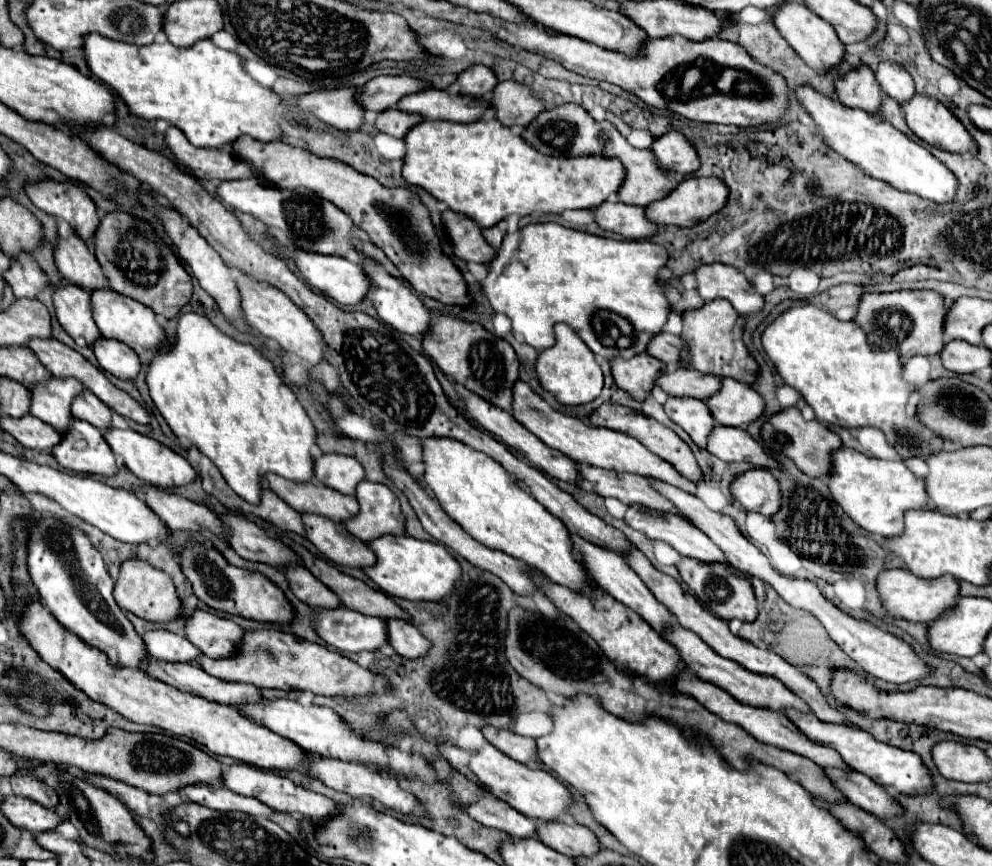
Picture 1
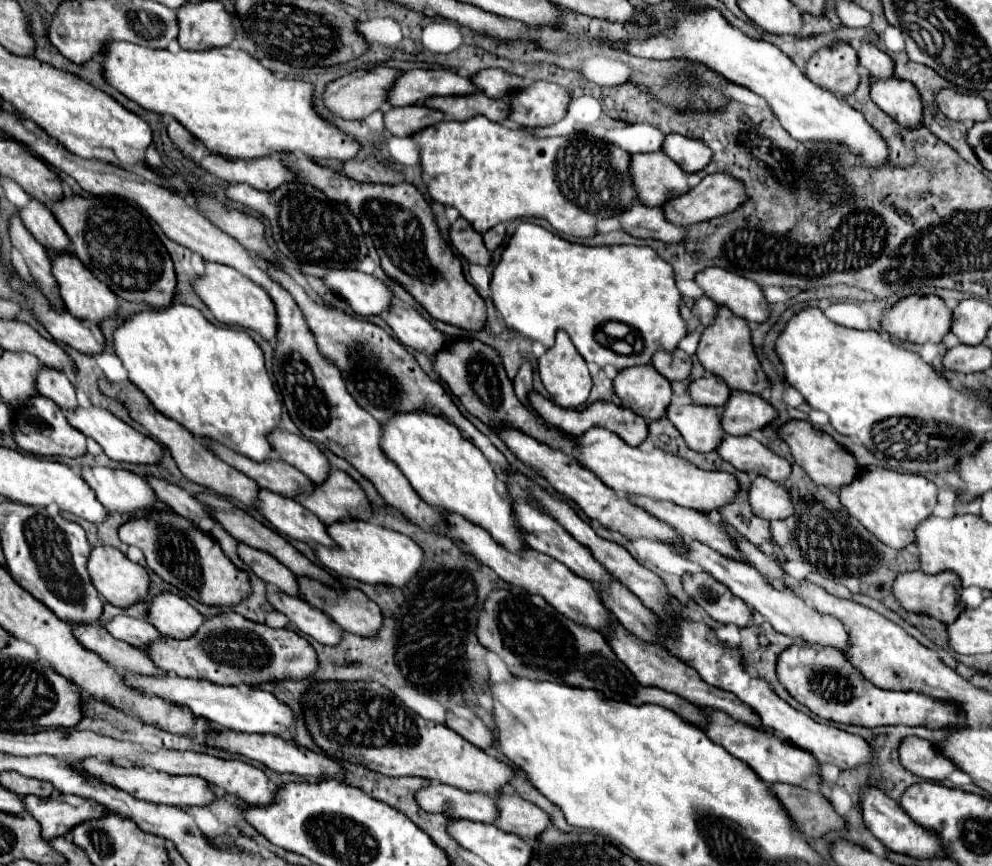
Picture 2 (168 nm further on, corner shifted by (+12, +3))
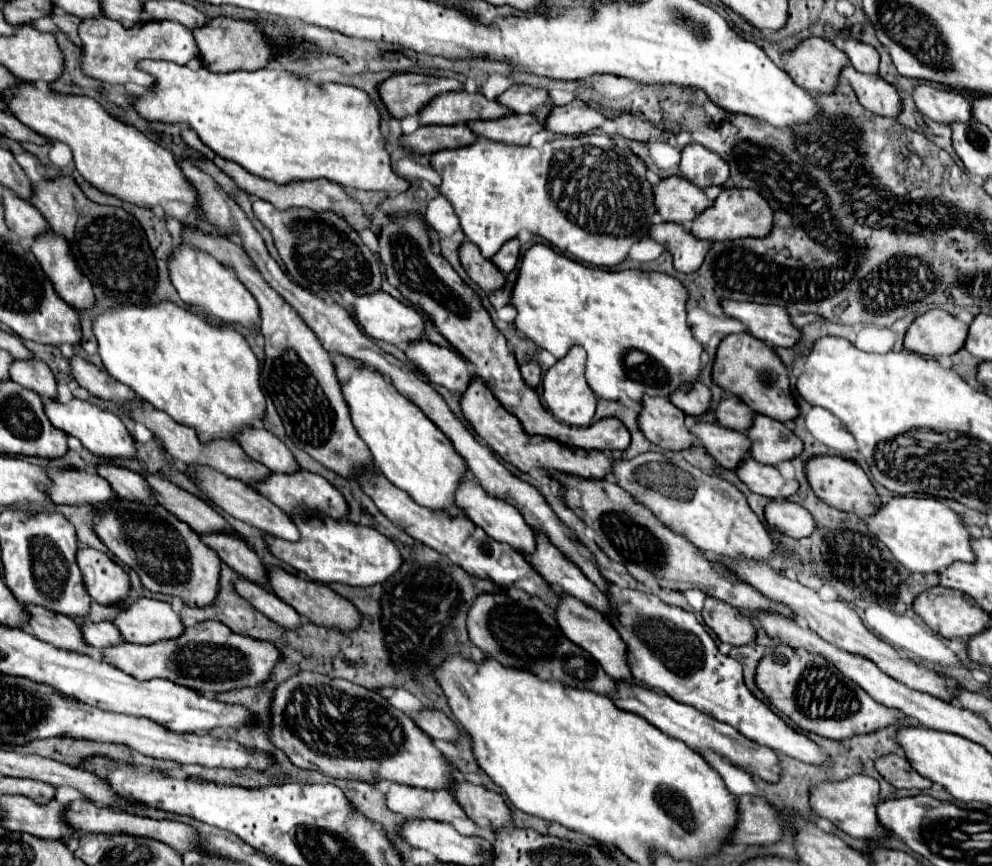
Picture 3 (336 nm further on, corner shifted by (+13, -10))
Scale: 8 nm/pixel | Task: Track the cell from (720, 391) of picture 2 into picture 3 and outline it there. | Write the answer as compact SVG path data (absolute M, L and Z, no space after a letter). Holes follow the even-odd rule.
M738 397L722 399L714 413L722 427L728 427L734 431L746 431L752 423L752 415L754 415Z

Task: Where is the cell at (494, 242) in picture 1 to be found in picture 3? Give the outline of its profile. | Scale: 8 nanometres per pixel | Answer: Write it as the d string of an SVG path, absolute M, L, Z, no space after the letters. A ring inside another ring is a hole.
M510 239L502 245L502 249L490 259L502 273L510 273L516 263L518 263L518 255L520 255L520 243L518 239Z

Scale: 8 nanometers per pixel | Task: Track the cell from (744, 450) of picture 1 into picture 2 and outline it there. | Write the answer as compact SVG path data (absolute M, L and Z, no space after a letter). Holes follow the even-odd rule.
M725 436L717 452L741 472L755 472L769 480L787 480L791 474L791 464L753 436Z

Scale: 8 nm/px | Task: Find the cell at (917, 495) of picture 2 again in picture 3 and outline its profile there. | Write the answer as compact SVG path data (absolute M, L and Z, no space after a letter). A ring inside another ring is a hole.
M894 495L866 519L866 527L894 553L896 561L910 571L938 573L954 561L974 561L970 533L964 529L962 519L936 497Z

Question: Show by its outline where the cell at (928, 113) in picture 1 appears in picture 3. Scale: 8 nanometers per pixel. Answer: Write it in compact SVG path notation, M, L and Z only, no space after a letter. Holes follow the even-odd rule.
M846 67L842 71L842 77L852 85L860 105L866 107L868 111L882 117L892 117L892 119L896 119L902 113L902 99L898 91L882 77L864 75L854 71L852 67Z

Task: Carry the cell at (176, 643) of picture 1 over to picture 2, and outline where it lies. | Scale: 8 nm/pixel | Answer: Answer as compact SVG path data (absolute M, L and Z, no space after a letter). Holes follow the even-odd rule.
M115 616L105 624L107 632L117 638L123 640L135 648L143 648L143 644L147 640L155 640L155 636L159 636L159 632L155 632L155 628L151 628L151 624L143 618L131 618L131 616Z

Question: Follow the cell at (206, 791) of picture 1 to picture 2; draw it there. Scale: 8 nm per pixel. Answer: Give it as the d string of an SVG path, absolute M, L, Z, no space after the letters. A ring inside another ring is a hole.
M85 758L81 760L81 768L91 774L93 778L111 784L119 790L129 792L137 800L151 802L151 804L167 804L167 806L205 806L209 804L215 794L209 788L209 784L201 778L195 776L167 776L165 772L147 772L145 768L135 768L135 766L123 766L123 764L113 764L113 762L103 762L95 758Z

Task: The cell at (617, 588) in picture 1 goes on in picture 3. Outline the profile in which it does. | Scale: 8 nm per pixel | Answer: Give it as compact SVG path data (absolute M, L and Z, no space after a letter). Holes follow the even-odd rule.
M476 479L472 481L464 481L458 489L458 495L456 495L456 503L466 511L466 515L470 517L470 521L474 521L478 527L482 527L492 539L496 541L502 541L502 543L508 543L510 547L514 547L516 551L520 553L534 553L536 549L536 535L534 531L526 525L526 521L522 519L522 515L518 513L518 509L514 509L512 505L500 501L500 499L494 499L490 497L480 485Z

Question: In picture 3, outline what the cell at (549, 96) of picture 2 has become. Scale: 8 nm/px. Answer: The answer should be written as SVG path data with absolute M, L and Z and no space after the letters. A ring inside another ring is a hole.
M574 99L572 103L566 103L564 107L550 109L542 125L546 125L546 131L556 135L580 135L580 133L588 133L596 129L604 121L606 117L602 113L590 109L580 99Z

